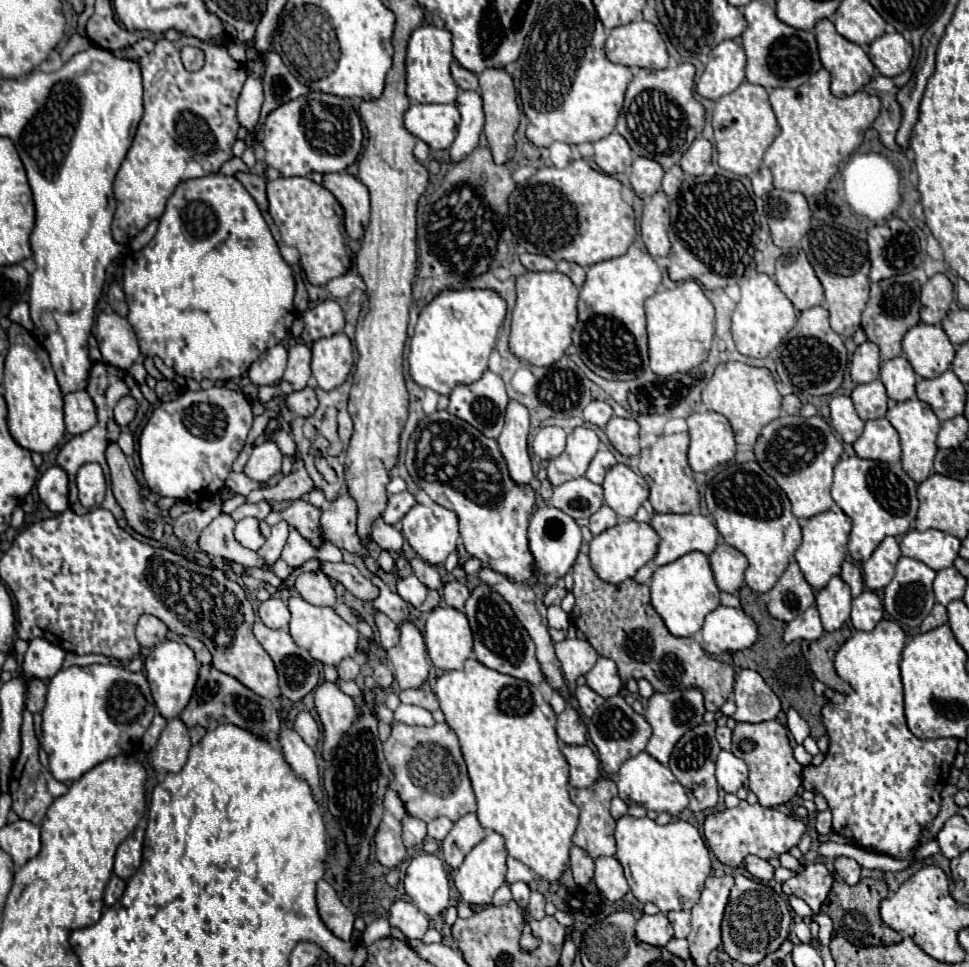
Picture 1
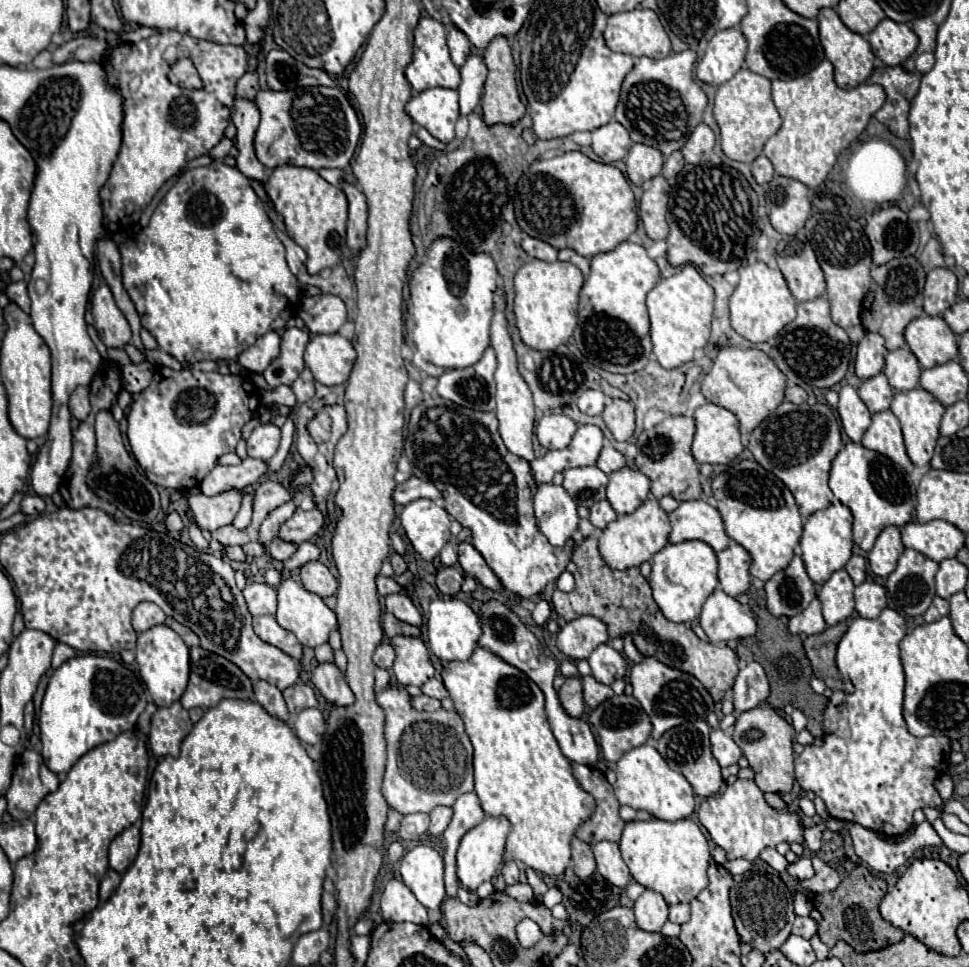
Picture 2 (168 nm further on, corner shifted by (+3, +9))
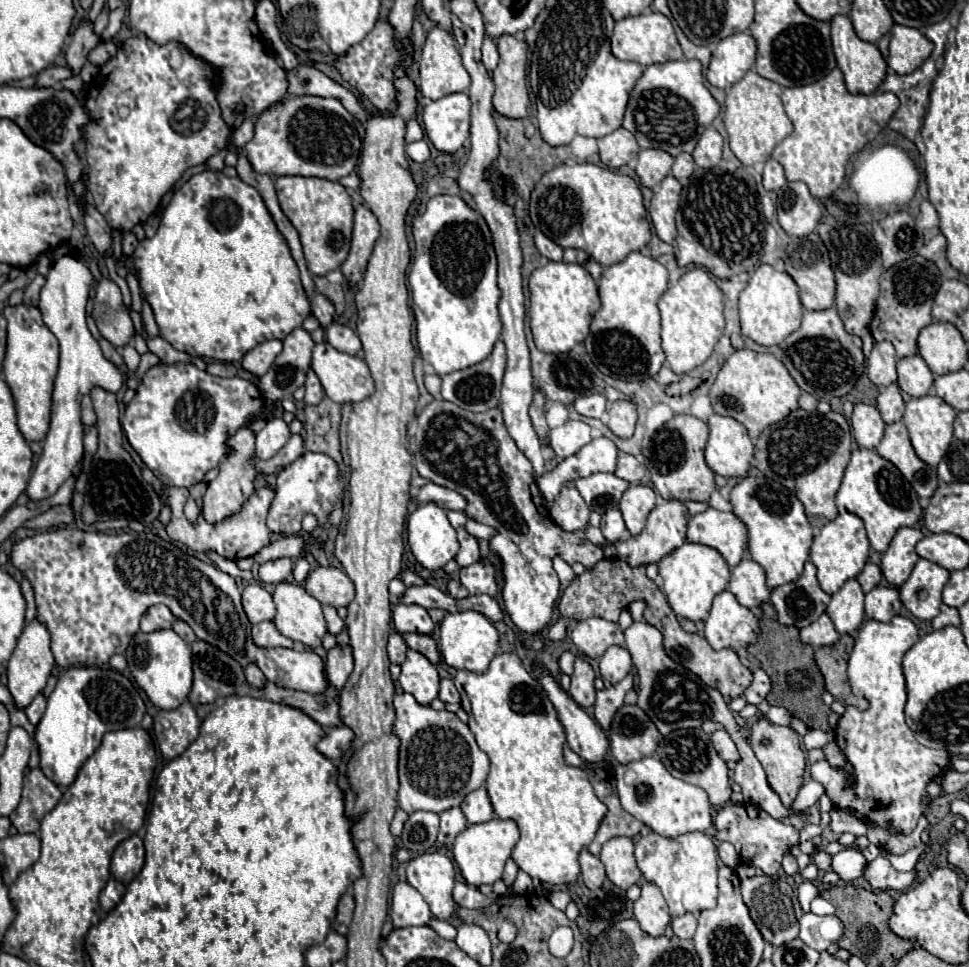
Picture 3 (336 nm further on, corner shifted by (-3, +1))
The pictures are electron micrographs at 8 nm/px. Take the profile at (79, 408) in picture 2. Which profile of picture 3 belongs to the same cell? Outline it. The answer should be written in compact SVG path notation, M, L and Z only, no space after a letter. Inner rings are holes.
M85 396L81 402L81 420L85 426L93 426L95 424L95 412L93 412L93 404L91 398Z

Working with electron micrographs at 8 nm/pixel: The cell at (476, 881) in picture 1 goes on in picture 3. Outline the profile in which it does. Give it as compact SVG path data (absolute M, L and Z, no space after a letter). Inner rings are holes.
M493 818L489 822L467 826L453 842L453 858L467 884L481 886L481 884L497 882L503 874L503 866L511 856L511 850L517 844L517 840L519 840L519 828L513 820Z

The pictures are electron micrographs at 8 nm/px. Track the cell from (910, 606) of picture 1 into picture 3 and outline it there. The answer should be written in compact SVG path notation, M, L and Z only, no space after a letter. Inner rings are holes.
M919 560L909 576L909 580L901 586L901 602L903 606L921 620L931 620L939 614L941 592L945 582L949 580L949 572L929 560Z

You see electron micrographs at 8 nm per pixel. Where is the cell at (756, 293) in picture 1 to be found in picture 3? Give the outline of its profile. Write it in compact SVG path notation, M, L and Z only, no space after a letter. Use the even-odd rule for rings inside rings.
M769 264L759 266L751 282L739 296L739 314L743 336L755 340L761 346L781 344L791 332L799 328L803 316L803 306L799 300L795 280L787 272L779 272Z

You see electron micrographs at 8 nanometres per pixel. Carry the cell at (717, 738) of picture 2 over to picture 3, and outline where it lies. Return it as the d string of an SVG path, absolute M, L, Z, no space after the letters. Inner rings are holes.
M717 730L711 734L711 742L715 746L715 750L719 752L719 756L725 760L725 762L737 762L739 760L739 752L731 740L731 736L725 732L725 730Z

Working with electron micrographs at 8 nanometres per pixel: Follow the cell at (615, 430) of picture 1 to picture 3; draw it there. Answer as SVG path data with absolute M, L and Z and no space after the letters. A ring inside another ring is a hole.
M631 400L611 402L607 408L607 426L619 438L629 438L635 430L637 406Z

